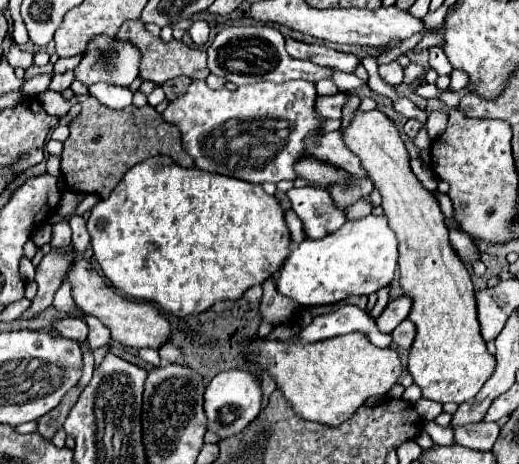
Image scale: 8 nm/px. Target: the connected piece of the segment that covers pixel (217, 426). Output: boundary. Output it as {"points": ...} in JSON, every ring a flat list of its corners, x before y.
{"points":[[229,370,217,374,205,388,205,416,207,430,215,432,219,440,239,434,249,422,253,422,261,408,261,386,255,376,243,370]]}

